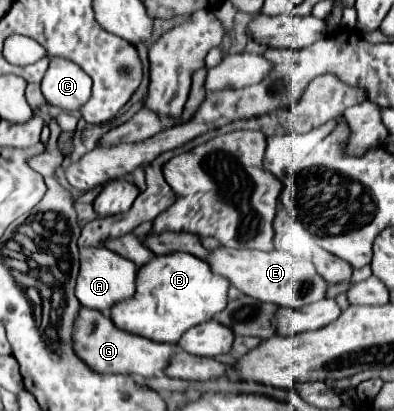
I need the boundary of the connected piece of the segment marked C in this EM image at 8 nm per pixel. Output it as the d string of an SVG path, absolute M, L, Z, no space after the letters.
M54 57L42 79L42 93L50 105L56 105L68 113L78 113L90 99L92 79L66 59Z

